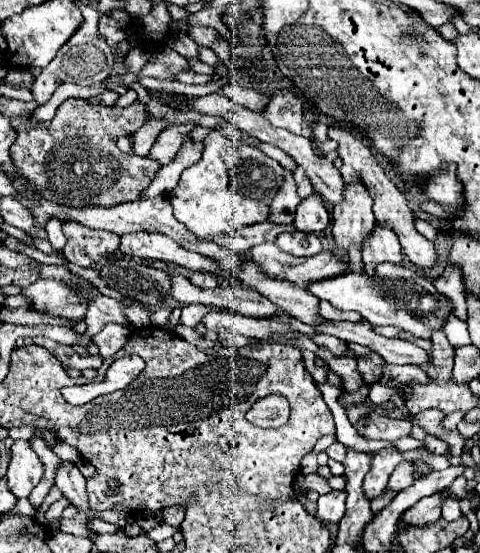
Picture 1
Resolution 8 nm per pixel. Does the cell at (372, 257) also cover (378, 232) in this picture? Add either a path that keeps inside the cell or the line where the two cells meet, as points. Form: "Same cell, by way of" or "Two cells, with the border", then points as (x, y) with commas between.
Same cell, by way of (377, 246)

